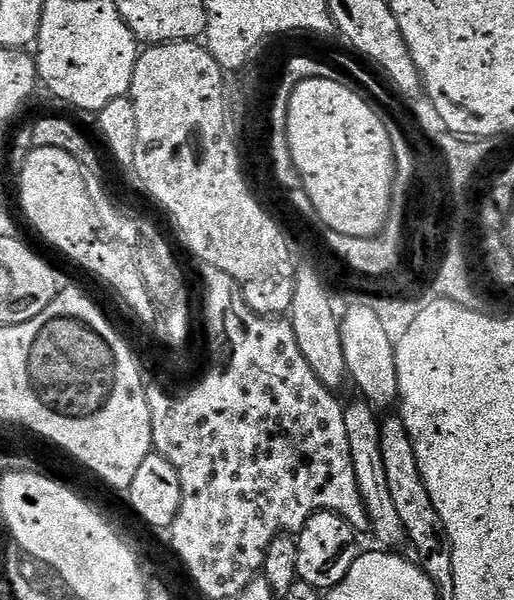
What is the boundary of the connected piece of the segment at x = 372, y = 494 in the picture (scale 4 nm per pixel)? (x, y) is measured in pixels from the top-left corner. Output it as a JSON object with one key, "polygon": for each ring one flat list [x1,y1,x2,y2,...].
{"polygon":[[353,398,352,404,344,407,346,421,346,441,350,461,354,465,354,477,358,481,358,493,364,502,364,511,368,515,367,526,372,527,372,535,379,546,384,549,396,549,399,543,405,542,402,521,398,521,398,513,394,513,394,505,390,501,390,493,386,489,386,473,382,469,382,453,380,452,380,424,376,419,377,412,372,404,363,399]]}

